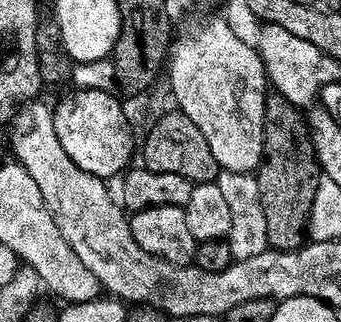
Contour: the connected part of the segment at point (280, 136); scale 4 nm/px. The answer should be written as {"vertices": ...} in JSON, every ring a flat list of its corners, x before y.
{"vertices":[[276,93,265,97,265,158,255,174,259,181,259,197,263,201,263,217,267,217,270,248,293,251,302,246,307,239,311,205,315,205,315,189,323,172,317,164,306,112]]}

